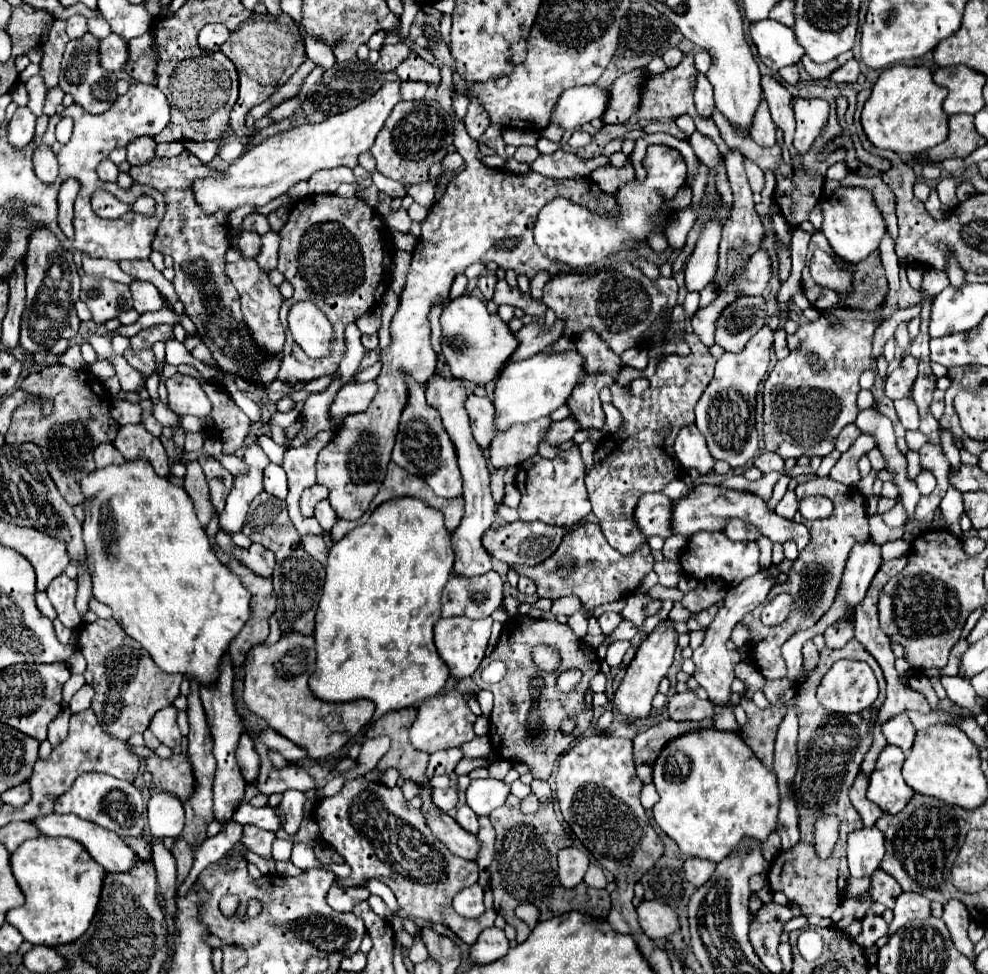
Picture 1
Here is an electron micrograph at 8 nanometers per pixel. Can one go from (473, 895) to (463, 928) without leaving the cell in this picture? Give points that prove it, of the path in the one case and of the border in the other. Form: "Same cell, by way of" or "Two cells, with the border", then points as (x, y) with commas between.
Two cells, with the border (452, 906), (452, 908), (455, 909), (455, 911), (459, 915), (462, 915), (463, 917), (469, 919), (480, 917), (486, 910)

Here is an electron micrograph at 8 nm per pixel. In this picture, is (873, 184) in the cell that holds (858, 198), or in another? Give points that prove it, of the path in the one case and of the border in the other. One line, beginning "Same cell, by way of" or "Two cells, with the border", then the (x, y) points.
Two cells, with the border (840, 186), (863, 187), (863, 189), (868, 189), (873, 194), (875, 203), (887, 222), (886, 233)

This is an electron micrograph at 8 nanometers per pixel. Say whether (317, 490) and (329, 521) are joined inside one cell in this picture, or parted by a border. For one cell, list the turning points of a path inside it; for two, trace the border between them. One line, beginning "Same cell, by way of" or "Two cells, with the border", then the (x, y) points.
Two cells, with the border (314, 518), (315, 505), (317, 505), (319, 501), (328, 498)

